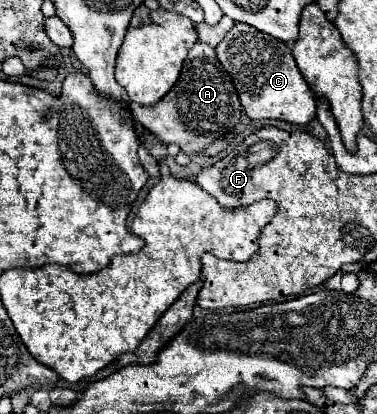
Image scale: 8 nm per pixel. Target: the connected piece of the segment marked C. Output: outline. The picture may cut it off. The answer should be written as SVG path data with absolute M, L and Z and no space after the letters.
M235 22L235 26L225 34L225 38L215 50L219 62L229 72L239 94L241 106L249 118L275 118L293 124L309 124L315 118L317 100L313 92L309 92L285 42L259 32L249 24Z

